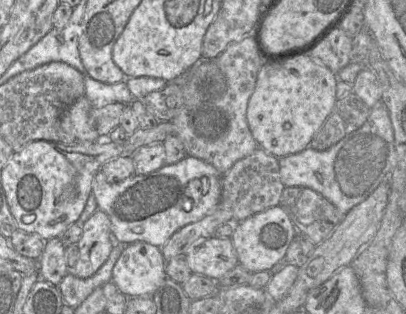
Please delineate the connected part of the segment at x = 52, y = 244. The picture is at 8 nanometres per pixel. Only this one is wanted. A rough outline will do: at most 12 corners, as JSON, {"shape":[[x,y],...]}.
{"shape":[[58,237],[46,240],[38,259],[43,280],[59,285],[69,273]]}

